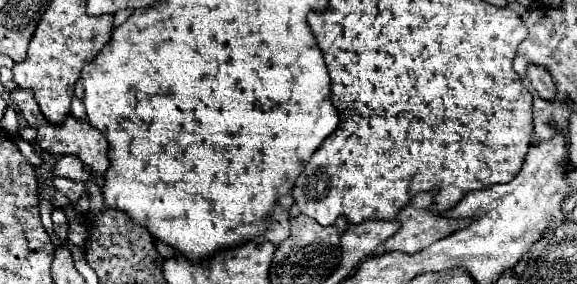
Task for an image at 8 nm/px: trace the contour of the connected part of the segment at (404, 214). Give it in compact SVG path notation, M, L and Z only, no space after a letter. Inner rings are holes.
M420 193L418 197L414 197L396 217L396 221L400 223L400 229L398 233L394 233L394 237L386 239L384 241L384 249L386 251L400 251L400 253L418 253L422 249L426 249L428 245L432 245L434 241L454 233L456 229L468 225L468 221L458 221L458 219L448 219L444 215L438 215L438 213L430 213L428 211L428 205L430 205L430 199L432 199L432 193Z

